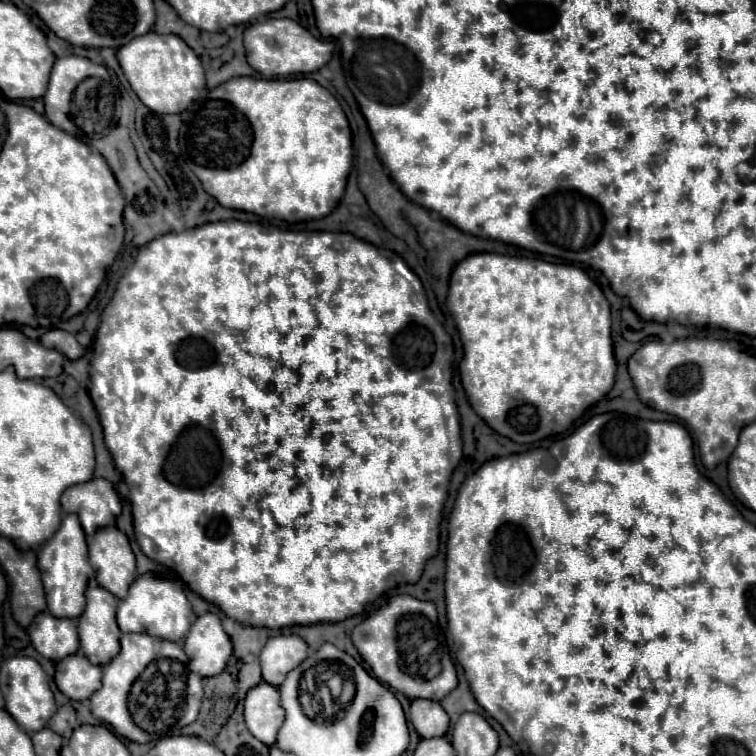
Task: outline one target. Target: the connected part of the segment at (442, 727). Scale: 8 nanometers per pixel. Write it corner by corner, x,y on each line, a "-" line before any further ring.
429,699
411,701
409,719
421,737
441,737
449,727
449,715
437,701

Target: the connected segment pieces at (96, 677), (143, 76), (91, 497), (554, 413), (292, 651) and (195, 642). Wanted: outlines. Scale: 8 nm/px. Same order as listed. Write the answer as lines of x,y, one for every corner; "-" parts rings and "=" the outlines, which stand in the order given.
83,653
67,655
57,663
55,683
63,695
73,701
83,701
99,689
101,681
101,667
91,665
=
149,31
143,37
135,37
117,49
117,61
135,95
155,113
181,113
205,89
205,71
199,57
177,35
=
91,479
83,485
73,485
63,491
61,507
65,513
77,513
87,535
103,525
113,525
121,513
119,495
107,479
=
473,253
457,263
451,273
447,307
463,341
465,355
459,369
467,399
473,411
491,429
515,443
533,443
565,433
595,401
605,397
615,383
617,363
611,343
609,303
599,285
575,265
555,265
541,259
497,253
=
271,637
261,651
263,679
271,685
281,685
291,669
307,657
307,643
297,637
=
215,613
195,619
183,647
189,657
189,669
201,677
219,675
231,657
231,641

